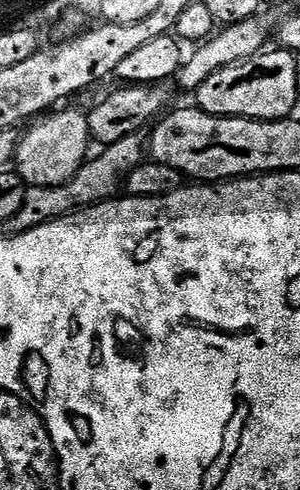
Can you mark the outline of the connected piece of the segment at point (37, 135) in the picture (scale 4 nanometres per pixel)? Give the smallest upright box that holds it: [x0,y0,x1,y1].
[16,110,92,187]

